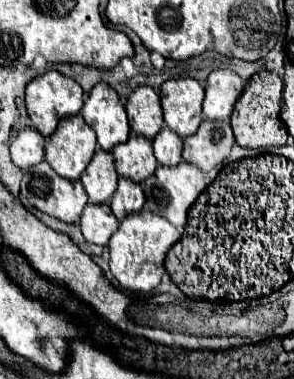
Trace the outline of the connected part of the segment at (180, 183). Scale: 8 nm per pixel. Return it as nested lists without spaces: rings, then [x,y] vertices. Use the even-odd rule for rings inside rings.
[[[181,162],[177,166],[159,166],[155,170],[155,174],[151,178],[145,180],[143,192],[145,192],[145,208],[153,214],[159,214],[163,218],[167,218],[179,232],[183,232],[185,222],[187,222],[187,210],[191,208],[191,204],[199,198],[199,194],[207,188],[205,182],[205,174],[201,170],[197,170],[197,166]]]

